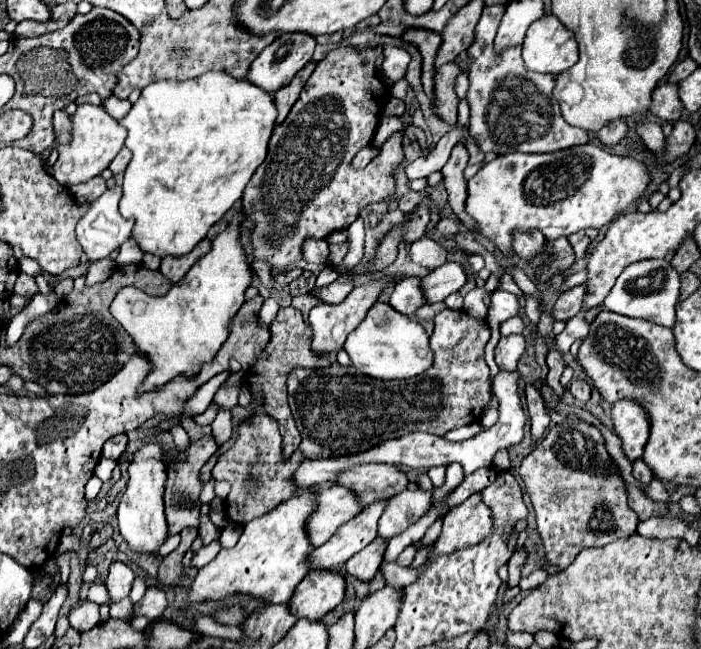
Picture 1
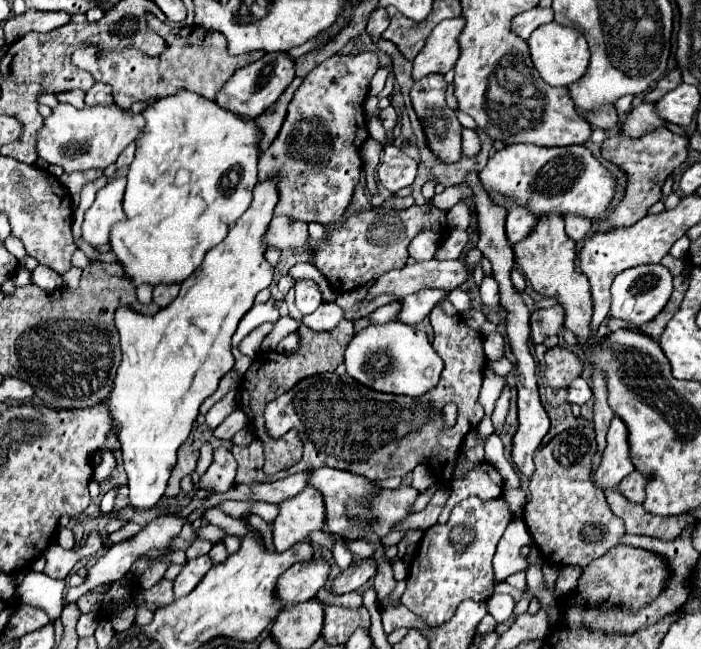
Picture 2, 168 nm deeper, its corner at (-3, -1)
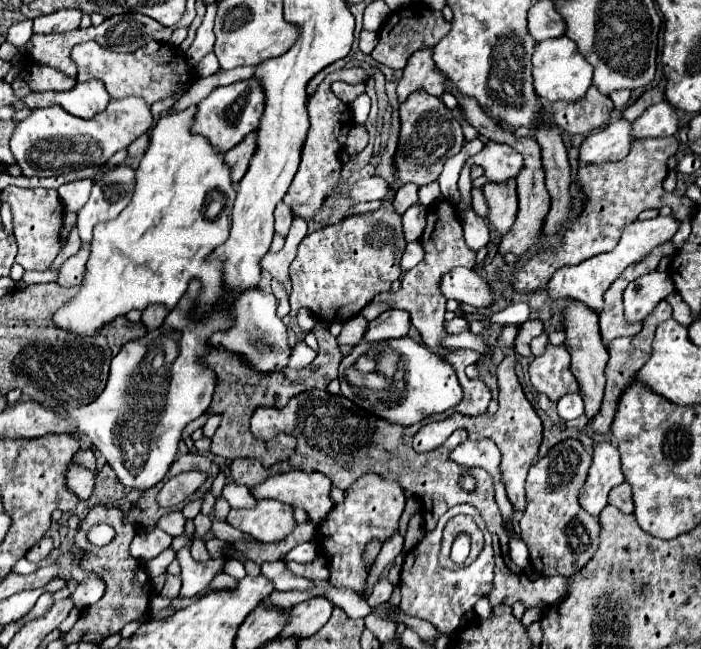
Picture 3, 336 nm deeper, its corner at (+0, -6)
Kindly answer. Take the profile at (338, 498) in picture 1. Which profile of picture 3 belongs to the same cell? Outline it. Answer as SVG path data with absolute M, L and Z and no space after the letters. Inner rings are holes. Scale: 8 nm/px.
M263 499L253 509L231 509L227 521L263 543L283 541L295 529L293 505Z

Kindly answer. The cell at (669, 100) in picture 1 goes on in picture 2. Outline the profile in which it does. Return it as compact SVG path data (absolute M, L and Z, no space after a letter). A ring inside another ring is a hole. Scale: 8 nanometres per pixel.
M642 102L642 104L634 106L628 112L626 120L622 122L622 136L640 138L640 136L644 136L644 134L648 134L648 132L652 132L652 130L656 130L660 126L664 126L664 122L656 114L654 104Z

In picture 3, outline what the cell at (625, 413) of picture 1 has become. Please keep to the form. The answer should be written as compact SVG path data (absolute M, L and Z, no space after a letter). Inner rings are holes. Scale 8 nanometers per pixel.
M603 441L593 451L593 465L585 487L581 489L581 505L591 515L599 515L607 505L607 495L613 487L623 483L619 451L611 441Z

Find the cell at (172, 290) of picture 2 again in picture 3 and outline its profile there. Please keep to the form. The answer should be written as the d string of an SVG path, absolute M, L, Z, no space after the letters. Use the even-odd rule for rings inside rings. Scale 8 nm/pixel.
M149 305L149 307L143 311L141 321L147 325L147 331L153 331L153 329L161 327L165 315L167 315L167 307L165 307L165 305Z

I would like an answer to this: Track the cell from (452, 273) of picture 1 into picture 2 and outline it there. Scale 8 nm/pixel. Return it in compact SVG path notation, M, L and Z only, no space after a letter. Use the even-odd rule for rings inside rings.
M426 288L426 290L410 294L410 296L406 296L402 300L402 308L400 308L400 314L396 316L396 320L404 322L404 324L416 324L416 322L420 322L420 320L424 320L430 314L430 310L444 296L448 296L446 290L432 290L432 288Z

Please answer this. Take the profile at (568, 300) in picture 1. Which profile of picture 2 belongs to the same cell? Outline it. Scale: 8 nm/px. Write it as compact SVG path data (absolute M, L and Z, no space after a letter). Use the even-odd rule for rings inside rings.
M556 304L546 310L536 310L530 316L530 330L532 330L532 342L542 344L542 340L550 334L558 334L558 330L564 326L564 310Z

